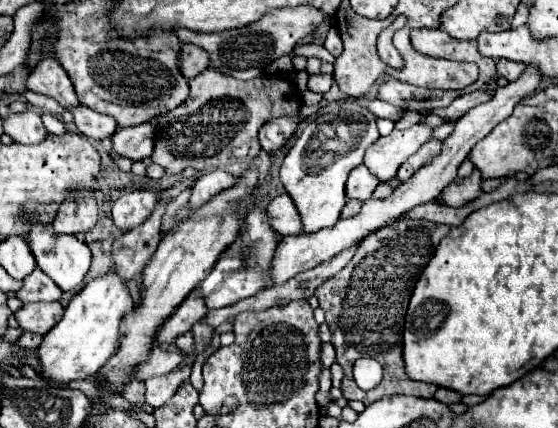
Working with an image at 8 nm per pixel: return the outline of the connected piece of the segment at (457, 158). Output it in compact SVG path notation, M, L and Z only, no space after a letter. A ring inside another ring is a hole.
M526 66L526 74L522 74L522 78L514 80L514 82L508 82L506 86L498 88L494 98L490 102L484 102L476 108L472 108L466 116L462 116L456 124L454 124L454 132L442 142L442 154L438 154L438 158L434 158L434 162L422 166L422 170L418 170L408 182L404 182L402 186L396 188L396 192L390 196L390 198L384 198L384 200L376 200L376 198L370 198L364 202L362 206L362 212L354 218L348 218L348 220L338 220L332 228L324 228L324 230L318 230L314 234L302 234L302 236L284 236L282 242L278 244L278 250L272 258L272 264L270 264L270 278L274 284L282 284L286 282L288 278L300 274L300 272L306 272L322 262L328 262L330 258L334 258L336 254L340 254L342 250L350 248L352 244L356 244L358 240L366 238L370 232L374 232L376 228L380 228L384 222L390 222L390 220L398 220L404 212L412 210L414 206L418 204L426 204L426 202L432 202L438 198L438 194L456 180L456 172L458 172L458 166L466 160L466 156L470 154L470 150L474 148L476 142L480 142L498 122L502 122L504 118L508 118L514 110L514 106L530 96L538 84L542 80L542 72L538 70L538 66Z

